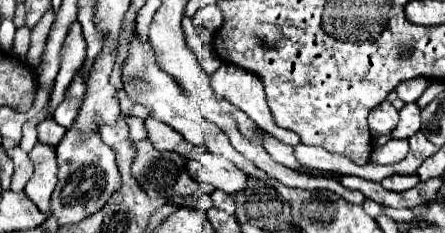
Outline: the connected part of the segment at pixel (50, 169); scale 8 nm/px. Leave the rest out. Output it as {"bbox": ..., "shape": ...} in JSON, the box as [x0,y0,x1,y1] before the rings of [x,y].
{"bbox":[24,142,58,216],"shape":[[[38,142],[32,148],[30,158],[34,162],[34,174],[28,180],[24,192],[38,206],[40,212],[46,212],[46,216],[50,216],[52,214],[50,212],[50,194],[56,186],[56,176],[58,176],[54,148],[44,146],[44,144]]]}

